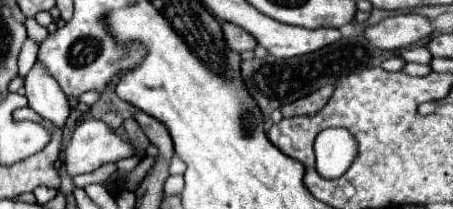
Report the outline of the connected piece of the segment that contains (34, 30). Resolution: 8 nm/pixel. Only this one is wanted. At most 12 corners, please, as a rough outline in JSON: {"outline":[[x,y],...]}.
{"outline":[[34,18],[26,20],[28,36],[42,42],[48,30],[40,26]]}

